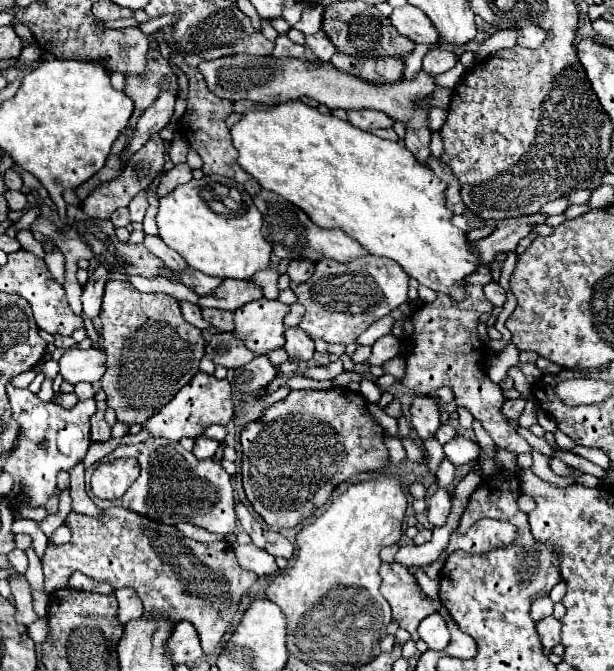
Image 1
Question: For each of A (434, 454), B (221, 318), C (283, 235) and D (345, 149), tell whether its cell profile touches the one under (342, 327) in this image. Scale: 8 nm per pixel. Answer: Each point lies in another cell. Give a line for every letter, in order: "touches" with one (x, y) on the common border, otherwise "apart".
A: apart
B: apart
C: touches (341, 261)
D: touches (392, 261)

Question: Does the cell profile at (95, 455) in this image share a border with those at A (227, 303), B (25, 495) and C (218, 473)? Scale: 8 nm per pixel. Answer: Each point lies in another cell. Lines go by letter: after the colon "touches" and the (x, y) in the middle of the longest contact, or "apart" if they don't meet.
A: apart
B: touches (86, 452)
C: touches (120, 444)

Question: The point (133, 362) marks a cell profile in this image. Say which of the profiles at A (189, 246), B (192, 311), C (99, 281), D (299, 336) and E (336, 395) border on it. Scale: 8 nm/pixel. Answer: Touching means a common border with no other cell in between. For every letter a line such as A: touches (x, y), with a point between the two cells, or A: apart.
A: apart
B: touches (185, 319)
C: touches (103, 295)
D: apart
E: apart

